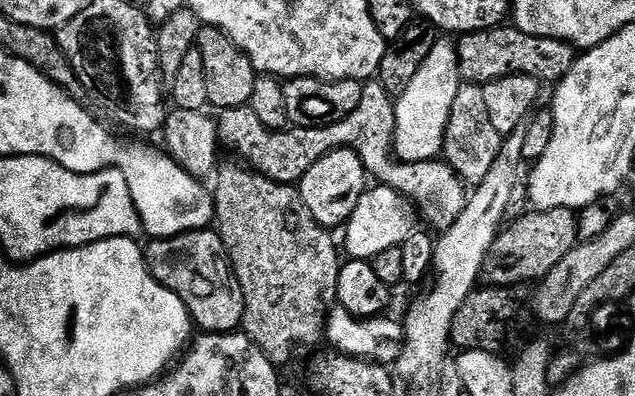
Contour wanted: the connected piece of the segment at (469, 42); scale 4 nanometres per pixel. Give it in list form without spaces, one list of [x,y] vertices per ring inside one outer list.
[[[515,27],[505,28],[467,33],[456,42],[462,82],[484,87],[490,81],[498,81],[511,75],[527,75],[542,83],[556,83],[565,78],[567,71],[571,71],[575,60],[574,46],[559,39],[527,35]]]

